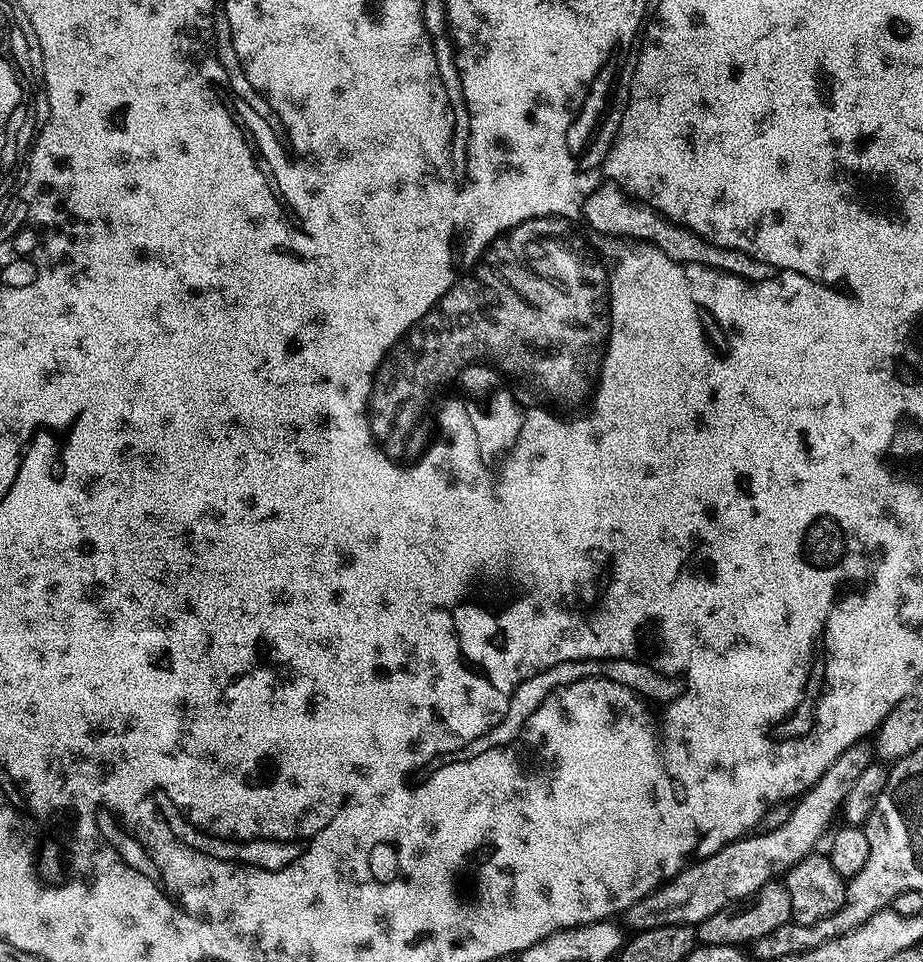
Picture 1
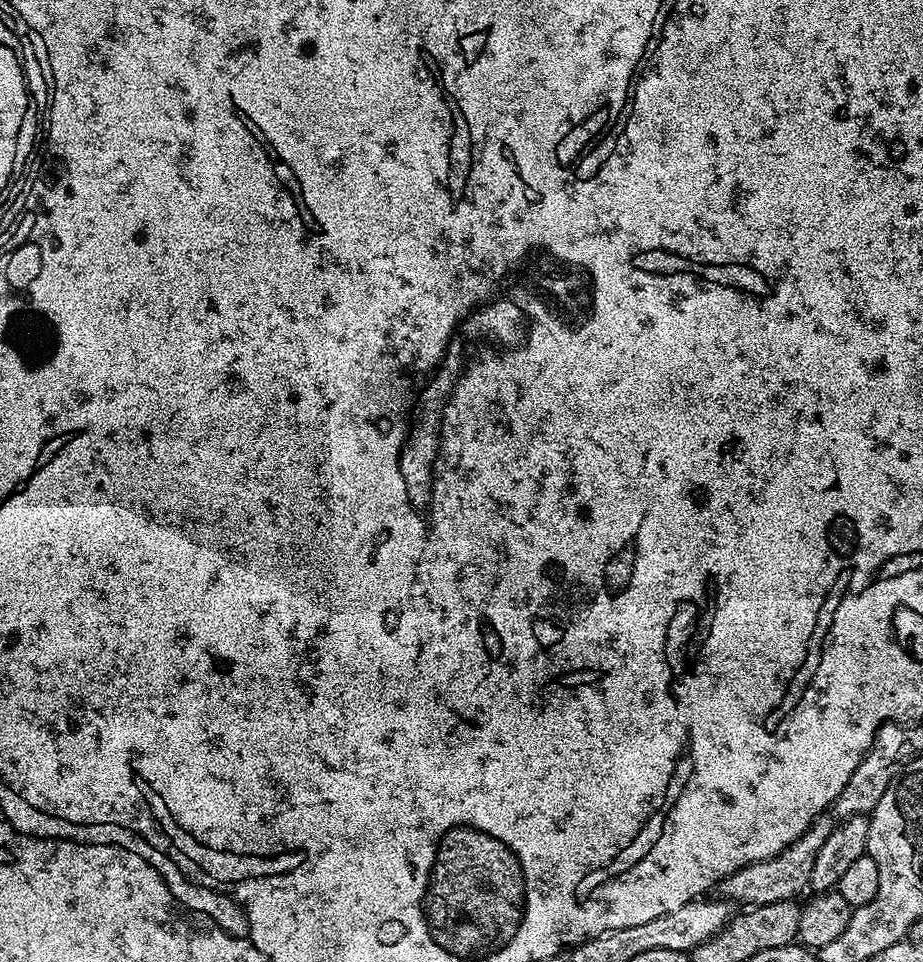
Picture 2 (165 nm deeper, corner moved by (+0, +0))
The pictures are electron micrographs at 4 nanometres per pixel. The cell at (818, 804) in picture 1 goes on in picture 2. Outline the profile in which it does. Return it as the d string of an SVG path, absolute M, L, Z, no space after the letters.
M828 814L817 816L811 826L801 834L800 839L794 841L790 847L782 850L777 856L747 864L746 867L739 868L737 872L731 872L727 878L720 881L718 892L721 894L719 895L729 896L729 898L724 898L729 901L737 900L738 903L744 904L740 906L796 900L799 892L808 888L810 870L814 870L814 858L818 858L818 850L822 850L822 842L826 842L826 838L830 838L832 833L834 820L831 815L829 816Z

